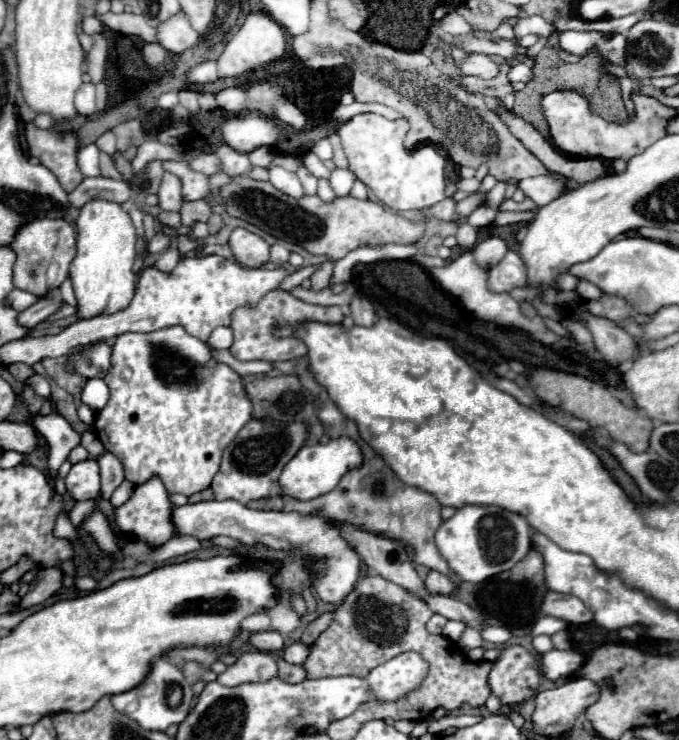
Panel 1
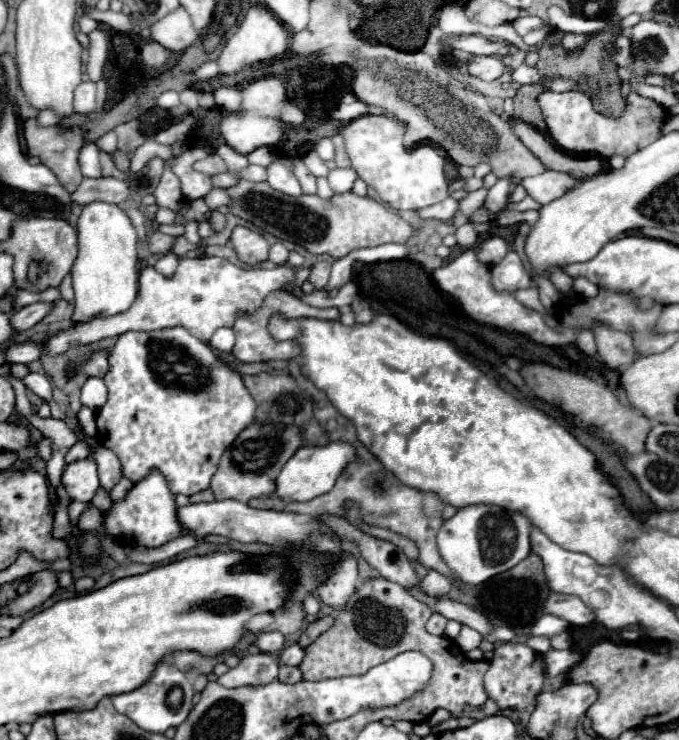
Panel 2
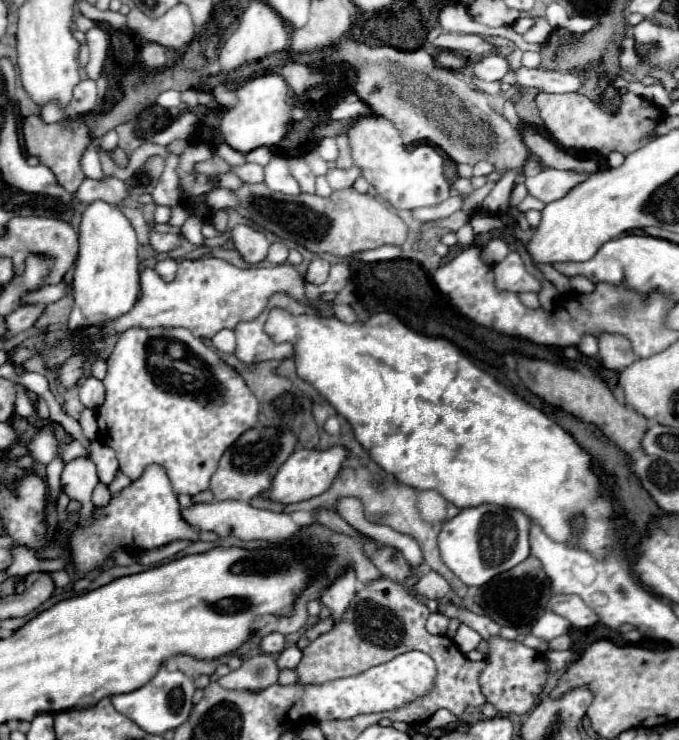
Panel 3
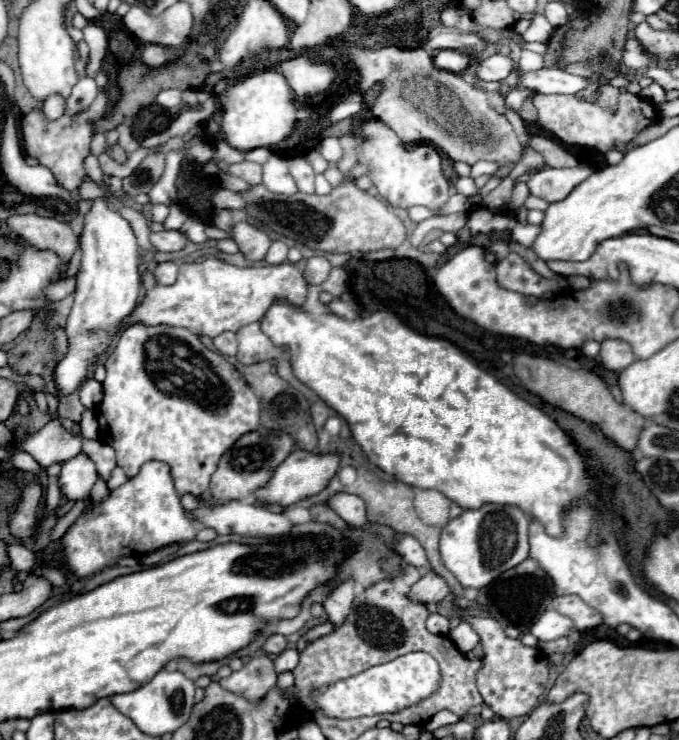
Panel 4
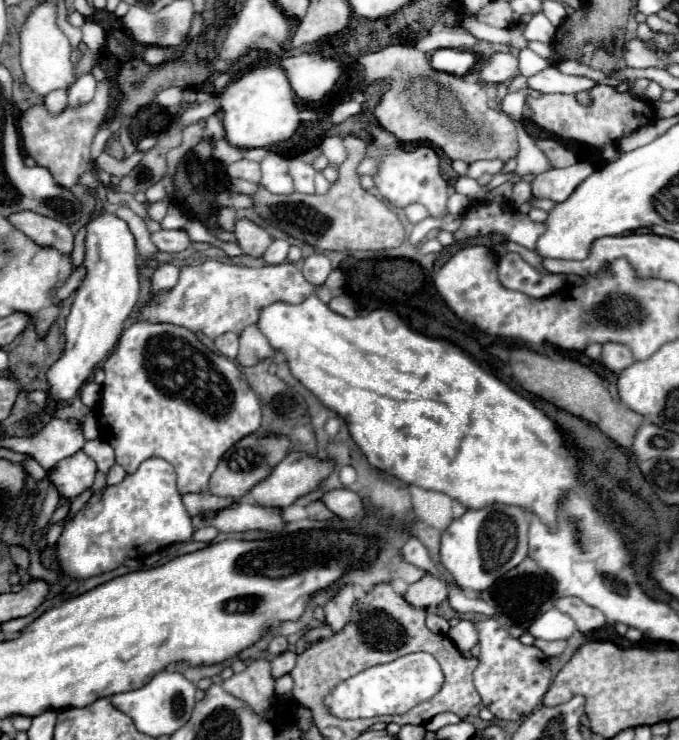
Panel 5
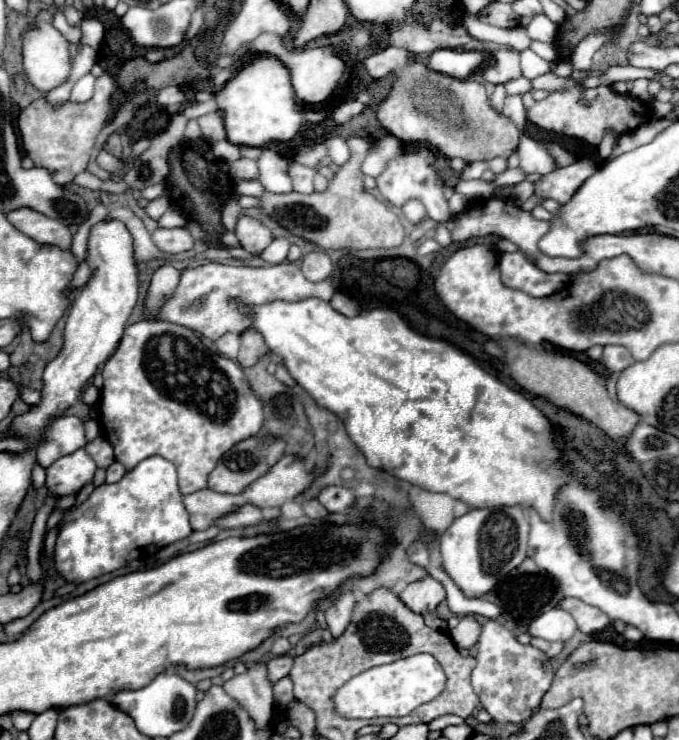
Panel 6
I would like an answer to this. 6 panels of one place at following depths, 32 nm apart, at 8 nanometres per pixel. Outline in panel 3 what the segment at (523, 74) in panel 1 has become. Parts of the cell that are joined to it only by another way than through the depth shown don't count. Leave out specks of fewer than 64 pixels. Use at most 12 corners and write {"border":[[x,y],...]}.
{"border":[[518,68],[518,86],[542,92],[576,92],[580,76]]}

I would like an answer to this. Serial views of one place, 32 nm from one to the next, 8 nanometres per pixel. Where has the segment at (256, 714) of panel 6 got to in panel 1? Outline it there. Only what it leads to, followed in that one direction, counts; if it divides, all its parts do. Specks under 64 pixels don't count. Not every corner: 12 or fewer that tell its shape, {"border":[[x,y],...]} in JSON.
{"border":[[244,652],[218,674],[224,686],[270,680],[278,674],[266,652]]}

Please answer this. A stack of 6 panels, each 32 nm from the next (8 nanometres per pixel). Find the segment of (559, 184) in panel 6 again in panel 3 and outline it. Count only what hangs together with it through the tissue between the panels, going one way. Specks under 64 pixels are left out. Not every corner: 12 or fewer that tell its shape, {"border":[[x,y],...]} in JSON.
{"border":[[544,168],[526,178],[528,194],[548,204],[586,180],[578,172]]}

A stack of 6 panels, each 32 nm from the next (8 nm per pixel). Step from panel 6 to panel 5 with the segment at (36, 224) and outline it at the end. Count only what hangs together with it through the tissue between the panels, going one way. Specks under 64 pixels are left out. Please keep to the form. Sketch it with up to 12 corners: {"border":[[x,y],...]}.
{"border":[[34,212],[8,222],[38,246],[64,256],[74,250],[68,224]]}

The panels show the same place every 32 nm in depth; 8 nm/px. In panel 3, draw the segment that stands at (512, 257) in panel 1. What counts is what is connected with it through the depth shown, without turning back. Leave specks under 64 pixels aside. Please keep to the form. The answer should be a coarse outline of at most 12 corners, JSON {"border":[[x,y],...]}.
{"border":[[518,252],[494,266],[494,284],[508,292],[540,292]]}

